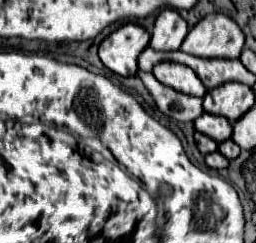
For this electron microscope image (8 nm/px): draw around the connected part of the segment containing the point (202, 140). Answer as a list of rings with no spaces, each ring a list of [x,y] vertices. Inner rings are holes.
[[[195,132],[195,142],[197,142],[197,148],[201,150],[201,154],[209,154],[209,152],[217,150],[217,142],[213,142],[213,138],[209,138],[201,132]]]

